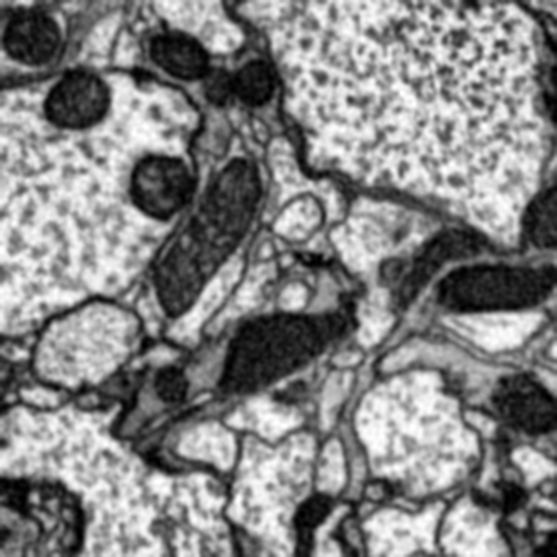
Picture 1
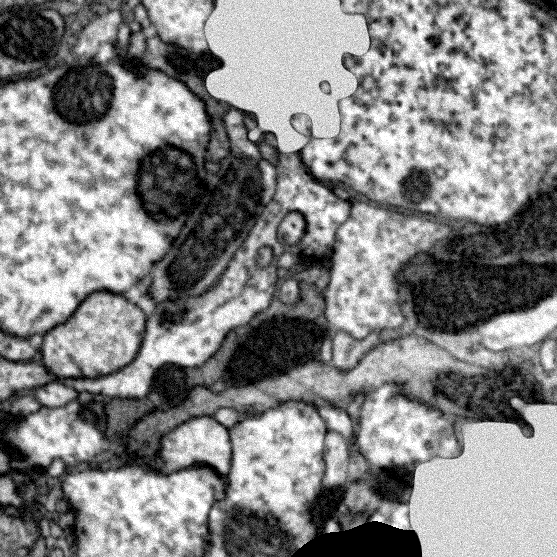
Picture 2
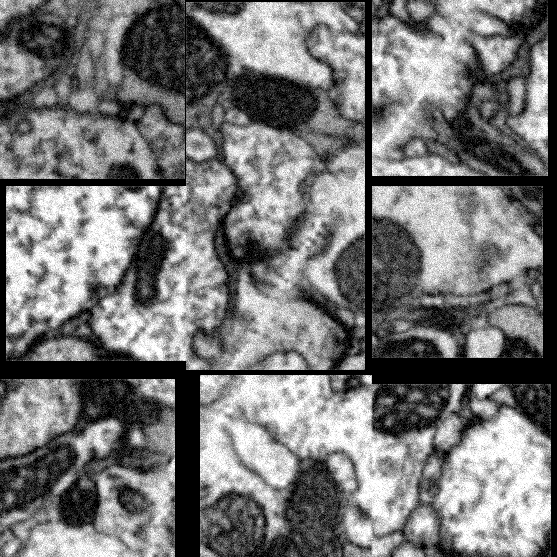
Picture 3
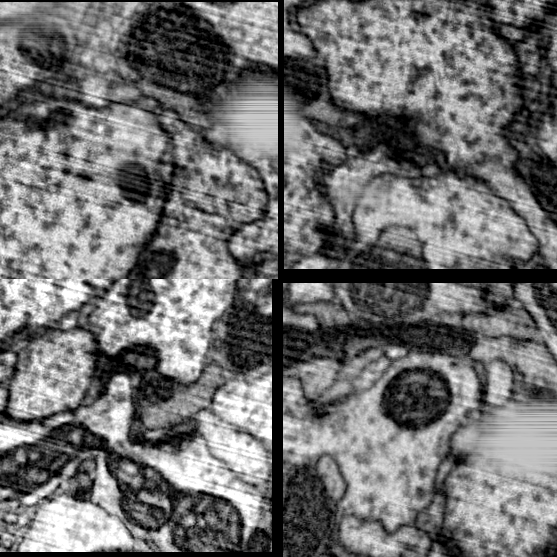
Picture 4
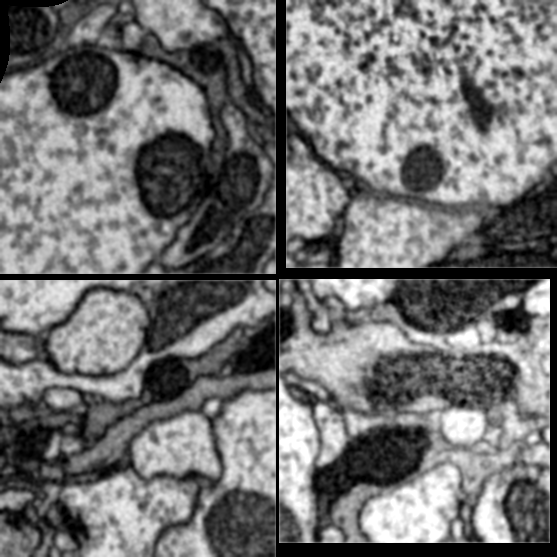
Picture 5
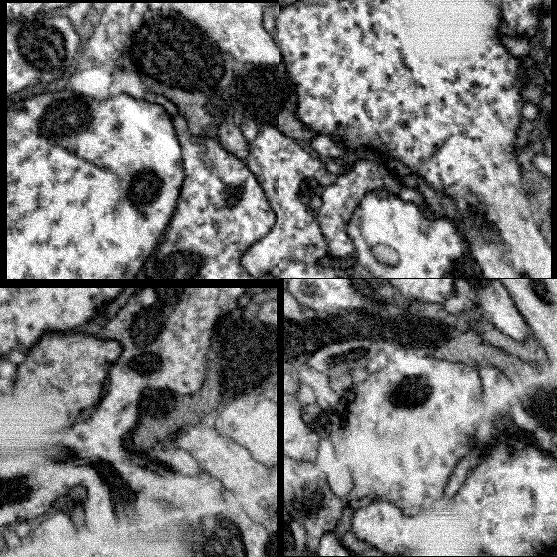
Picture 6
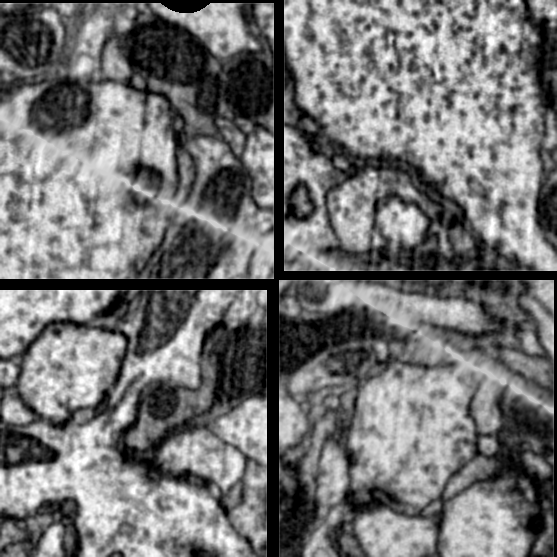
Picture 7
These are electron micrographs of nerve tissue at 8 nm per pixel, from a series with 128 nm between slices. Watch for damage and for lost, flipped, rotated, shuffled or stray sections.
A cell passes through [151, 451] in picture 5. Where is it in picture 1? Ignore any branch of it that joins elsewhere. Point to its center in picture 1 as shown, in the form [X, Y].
[208, 442]

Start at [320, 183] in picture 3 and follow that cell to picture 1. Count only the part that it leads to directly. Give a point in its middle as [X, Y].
[376, 230]

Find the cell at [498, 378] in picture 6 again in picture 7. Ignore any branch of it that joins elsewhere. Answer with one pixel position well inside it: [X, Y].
[485, 410]

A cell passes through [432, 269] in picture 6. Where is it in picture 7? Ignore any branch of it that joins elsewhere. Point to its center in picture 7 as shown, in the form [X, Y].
[405, 226]

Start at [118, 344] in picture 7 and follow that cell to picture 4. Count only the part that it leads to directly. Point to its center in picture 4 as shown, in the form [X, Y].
[54, 373]

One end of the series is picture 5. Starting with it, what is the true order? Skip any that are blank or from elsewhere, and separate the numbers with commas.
5, 2, 1, 7, 6, 4, 3

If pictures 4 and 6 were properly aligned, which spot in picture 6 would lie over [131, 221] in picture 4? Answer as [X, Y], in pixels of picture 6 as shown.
[133, 223]

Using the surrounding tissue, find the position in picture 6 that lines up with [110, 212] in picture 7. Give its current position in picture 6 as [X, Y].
[111, 211]

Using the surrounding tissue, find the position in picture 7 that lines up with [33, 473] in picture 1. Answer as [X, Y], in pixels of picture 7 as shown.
[25, 487]

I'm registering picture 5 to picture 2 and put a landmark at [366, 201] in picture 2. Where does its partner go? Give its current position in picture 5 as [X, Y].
[373, 190]

